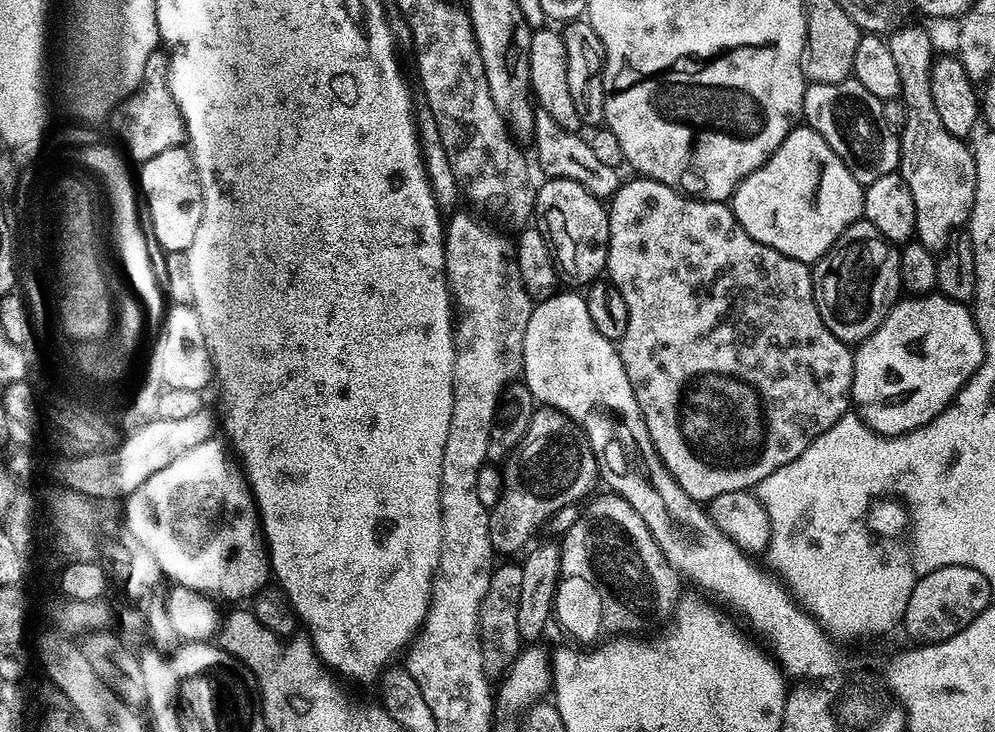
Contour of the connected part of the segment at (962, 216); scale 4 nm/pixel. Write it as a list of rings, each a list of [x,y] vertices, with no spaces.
[[[911,22],[905,23],[903,26],[895,29],[887,37],[888,45],[890,46],[890,54],[894,54],[894,63],[898,66],[898,78],[902,78],[902,86],[900,87],[899,99],[904,100],[904,132],[899,133],[900,137],[900,166],[899,174],[901,178],[906,182],[906,186],[910,186],[910,194],[914,194],[914,214],[916,215],[916,235],[915,239],[922,246],[926,246],[926,250],[930,250],[934,254],[939,254],[952,243],[954,237],[961,231],[960,228],[969,223],[972,219],[972,207],[974,206],[974,194],[976,193],[978,187],[978,165],[976,162],[976,157],[974,155],[973,149],[968,148],[963,139],[954,134],[950,134],[950,130],[946,130],[946,126],[942,126],[942,118],[938,118],[938,110],[934,110],[934,97],[930,95],[930,70],[932,69],[932,62],[934,59],[934,51],[932,52],[932,40],[928,37],[928,32],[924,28],[919,28],[916,24],[911,24]]]

